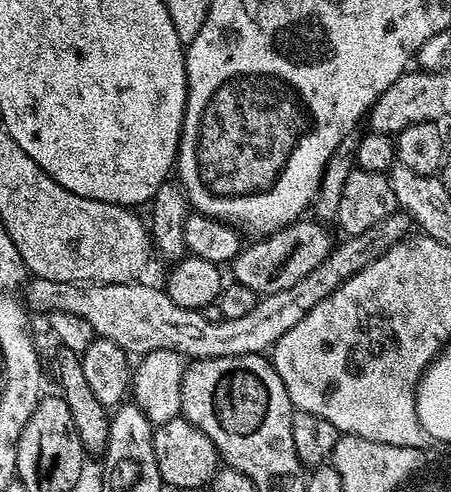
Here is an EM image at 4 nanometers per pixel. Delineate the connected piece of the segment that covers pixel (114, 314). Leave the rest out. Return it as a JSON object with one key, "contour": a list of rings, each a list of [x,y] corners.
{"contour":[[[402,211],[390,213],[381,223],[377,223],[377,227],[371,227],[369,231],[356,237],[347,237],[340,245],[338,242],[332,248],[331,254],[318,267],[313,267],[313,271],[309,275],[305,275],[305,279],[293,283],[293,287],[289,287],[285,291],[264,294],[254,302],[251,311],[247,311],[245,315],[235,319],[224,318],[221,323],[212,323],[209,319],[205,319],[200,310],[177,306],[177,303],[170,299],[162,288],[154,289],[151,285],[139,285],[143,283],[96,285],[74,281],[54,281],[32,276],[26,282],[21,297],[24,305],[32,312],[61,312],[80,316],[93,327],[96,336],[108,338],[131,355],[144,355],[155,350],[169,350],[177,352],[184,358],[199,360],[201,358],[225,358],[228,355],[264,354],[274,348],[280,337],[285,335],[290,328],[295,327],[317,303],[321,303],[323,299],[333,295],[333,291],[337,291],[337,287],[341,287],[341,283],[345,283],[350,277],[357,275],[357,271],[369,267],[369,263],[373,263],[378,257],[385,255],[385,251],[389,251],[389,247],[402,241],[412,232],[412,229],[413,222],[408,213]]]}

